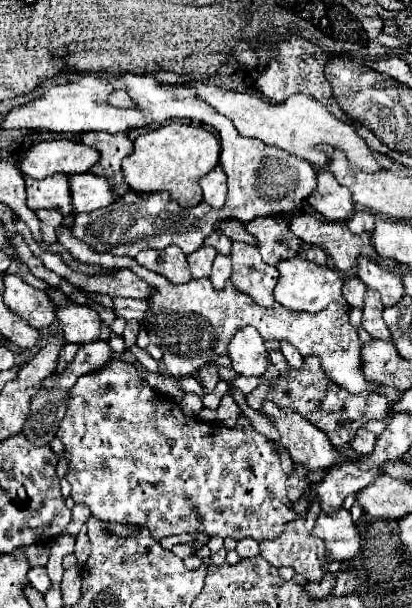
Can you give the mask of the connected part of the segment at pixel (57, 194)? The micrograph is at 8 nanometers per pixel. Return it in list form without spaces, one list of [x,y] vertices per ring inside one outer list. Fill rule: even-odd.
[[[54,174],[44,180],[34,180],[26,178],[26,206],[30,210],[40,210],[40,208],[50,208],[50,210],[60,210],[64,216],[70,216],[72,202],[70,202],[70,188],[68,180],[64,174]]]

